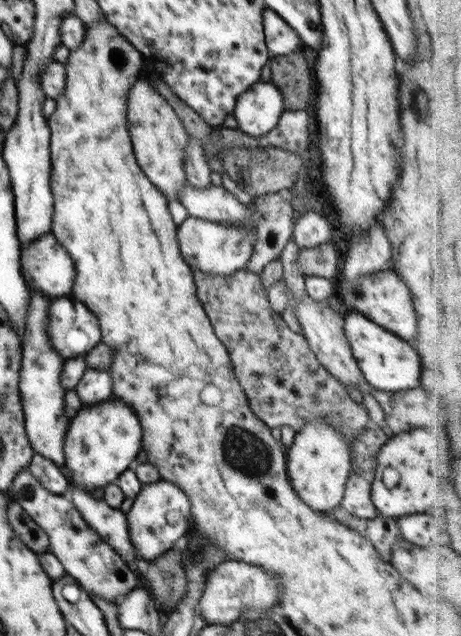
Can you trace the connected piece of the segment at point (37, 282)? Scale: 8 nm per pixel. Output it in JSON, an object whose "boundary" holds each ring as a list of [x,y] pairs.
{"boundary":[[[43,234],[37,240],[27,241],[20,252],[22,275],[30,286],[51,298],[71,296],[75,280],[75,263],[53,234]]]}

